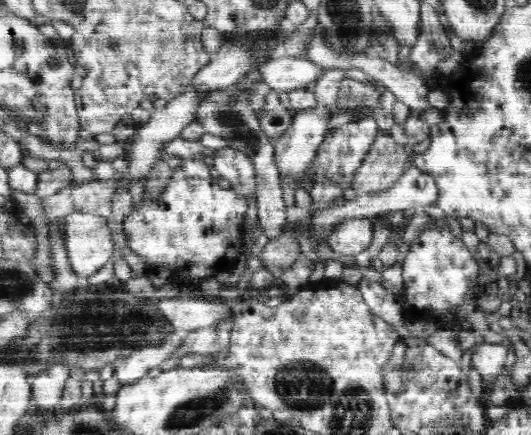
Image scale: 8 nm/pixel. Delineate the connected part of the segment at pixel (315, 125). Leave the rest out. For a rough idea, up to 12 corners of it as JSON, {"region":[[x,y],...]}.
{"region":[[332,107],[296,110],[270,139],[280,180],[307,177],[328,135]]}

